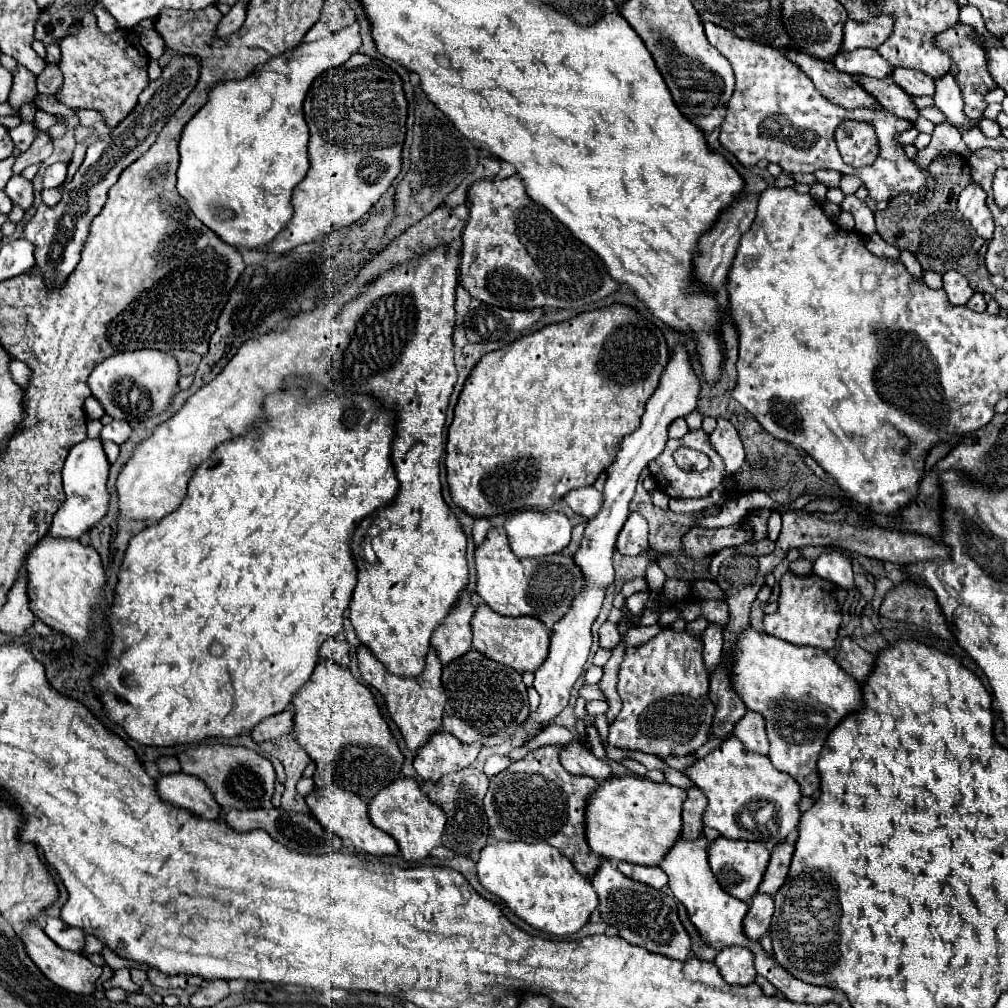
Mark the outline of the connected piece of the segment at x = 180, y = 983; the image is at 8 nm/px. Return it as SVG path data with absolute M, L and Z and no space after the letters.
M155 968L147 970L147 978L151 984L155 984L161 990L175 990L175 988L189 988L189 986L201 986L203 978L197 976L165 976L163 972L157 972Z

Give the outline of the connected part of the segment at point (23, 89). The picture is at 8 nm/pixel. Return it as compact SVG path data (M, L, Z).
M17 66L17 70L13 72L13 88L11 88L11 94L9 94L9 100L7 100L15 110L13 116L19 116L19 108L25 100L33 100L37 96L35 82L37 82L35 74L31 76L27 68Z

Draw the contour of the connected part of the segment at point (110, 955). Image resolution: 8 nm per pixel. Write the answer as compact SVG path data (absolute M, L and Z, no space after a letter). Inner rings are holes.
M103 946L103 950L101 950L101 958L105 960L105 964L109 964L113 970L119 970L119 968L135 968L135 966L139 966L141 970L145 968L149 968L149 966L145 966L145 964L139 964L139 962L133 962L133 960L125 960L125 958L119 958L109 946Z

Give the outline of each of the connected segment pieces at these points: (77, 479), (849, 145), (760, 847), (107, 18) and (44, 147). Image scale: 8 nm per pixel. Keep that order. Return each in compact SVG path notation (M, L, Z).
M99 438L83 440L71 448L65 468L63 468L63 488L67 494L67 502L57 510L49 536L57 536L63 540L77 540L85 530L95 526L107 512L109 494L107 494L107 474L109 462L103 452L103 442Z
M843 120L835 132L835 140L843 162L847 162L849 166L871 166L871 162L875 162L875 156L879 156L879 140L871 122Z
M721 836L715 842L711 842L711 846L709 846L709 866L715 874L715 878L719 880L721 888L727 894L731 894L743 902L749 902L753 898L753 894L757 892L759 884L763 882L767 864L769 864L769 850L763 842L729 840L729 838Z
M99 4L95 6L95 16L97 16L99 30L103 30L105 34L111 34L111 32L115 32L119 28L117 22L115 22L115 18L111 18L111 14L107 14L107 10L103 10Z
M41 132L41 136L35 138L33 144L17 156L17 160L13 164L13 174L21 174L27 166L47 160L51 156L51 152L53 152L53 142L51 142L47 132Z

